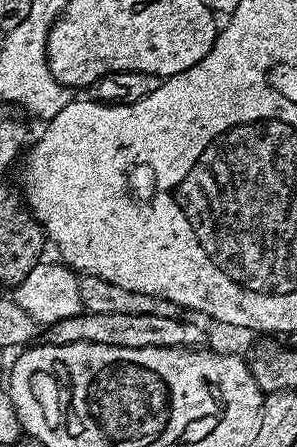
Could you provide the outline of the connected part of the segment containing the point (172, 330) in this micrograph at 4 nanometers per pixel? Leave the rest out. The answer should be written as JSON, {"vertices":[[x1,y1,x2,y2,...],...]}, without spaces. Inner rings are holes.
{"vertices":[[83,311,78,316,64,318,49,325,44,332,47,344,99,344,100,346,120,346,121,348,193,348,205,345,206,332,198,324,182,322,182,319,156,314,96,314]]}

